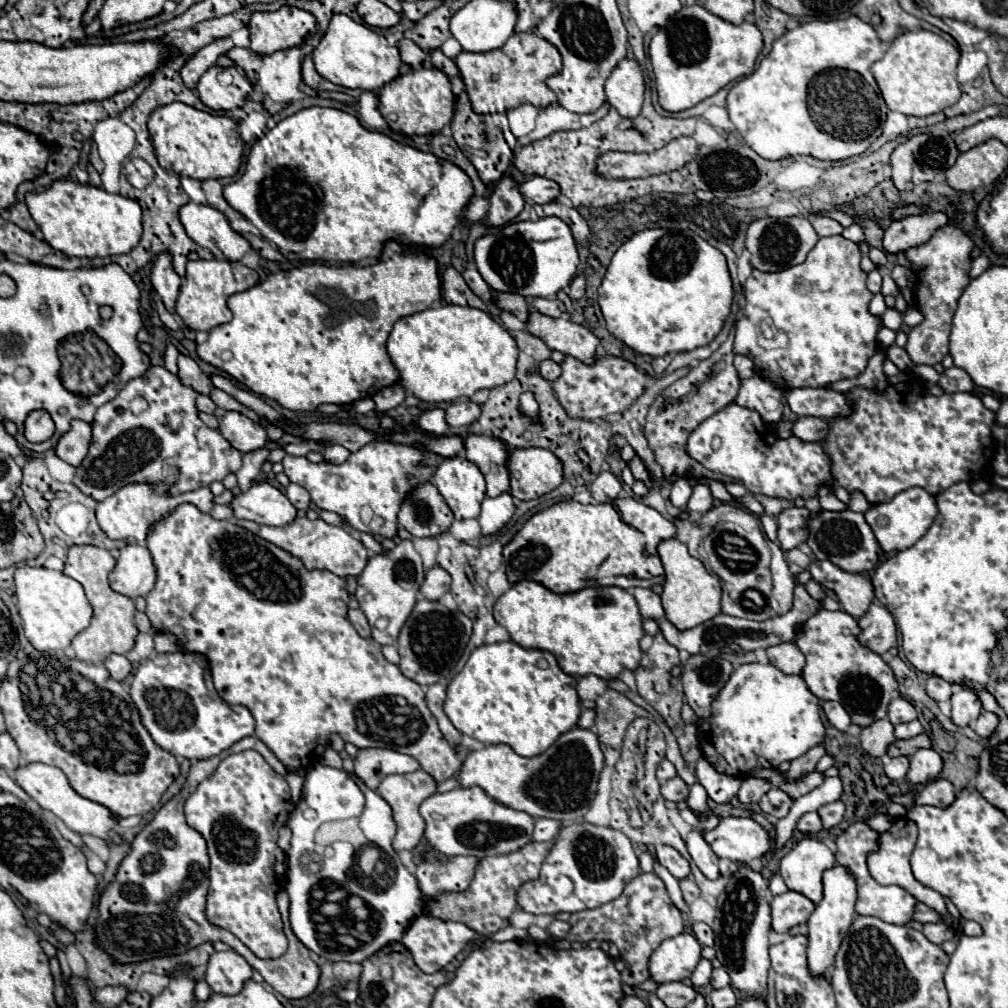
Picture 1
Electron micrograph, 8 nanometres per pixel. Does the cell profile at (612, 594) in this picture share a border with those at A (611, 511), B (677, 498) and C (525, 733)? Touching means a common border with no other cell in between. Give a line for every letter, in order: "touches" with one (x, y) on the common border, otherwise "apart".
A: touches (570, 591)
B: apart
C: touches (549, 653)

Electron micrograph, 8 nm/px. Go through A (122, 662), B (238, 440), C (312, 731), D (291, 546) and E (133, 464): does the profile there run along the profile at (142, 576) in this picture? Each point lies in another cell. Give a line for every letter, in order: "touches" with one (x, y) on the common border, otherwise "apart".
A: apart
B: apart
C: touches (155, 571)
D: apart
E: apart

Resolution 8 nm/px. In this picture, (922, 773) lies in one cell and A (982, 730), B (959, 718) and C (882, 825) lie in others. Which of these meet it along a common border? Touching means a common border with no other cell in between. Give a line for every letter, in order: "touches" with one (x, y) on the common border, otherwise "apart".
A: apart
B: apart
C: apart

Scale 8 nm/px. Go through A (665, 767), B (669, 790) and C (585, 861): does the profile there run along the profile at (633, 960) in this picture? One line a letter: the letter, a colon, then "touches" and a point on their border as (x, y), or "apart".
A: apart
B: apart
C: touches (608, 901)

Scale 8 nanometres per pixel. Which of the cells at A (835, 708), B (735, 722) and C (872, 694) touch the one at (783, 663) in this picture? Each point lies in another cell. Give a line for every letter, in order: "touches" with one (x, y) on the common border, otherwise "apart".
A: apart
B: touches (781, 671)
C: touches (801, 653)

